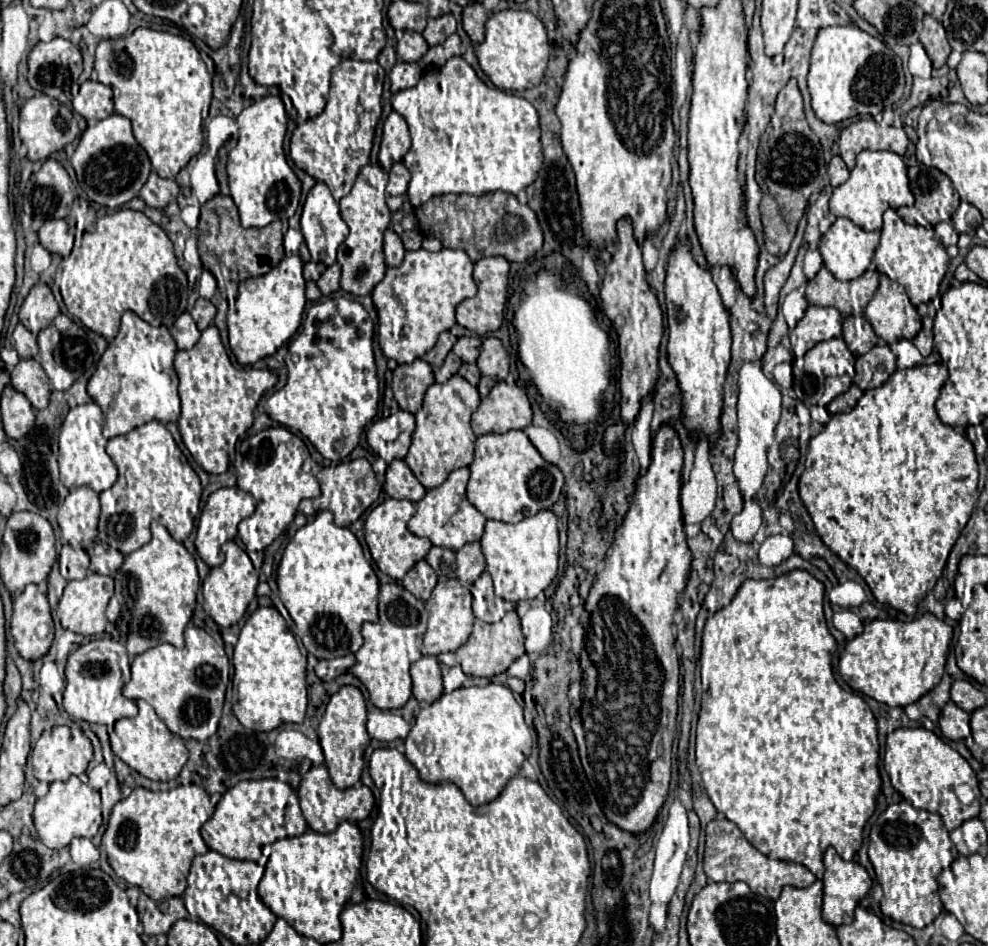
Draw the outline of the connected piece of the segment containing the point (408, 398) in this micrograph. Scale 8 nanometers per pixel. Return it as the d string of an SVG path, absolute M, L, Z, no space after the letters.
M414 360L412 364L402 364L394 370L394 398L402 410L414 414L422 406L424 392L434 384L432 366L424 360Z

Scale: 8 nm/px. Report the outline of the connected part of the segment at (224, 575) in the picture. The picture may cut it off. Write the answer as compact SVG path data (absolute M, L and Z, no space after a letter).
M234 540L226 542L222 550L224 550L224 562L210 570L210 574L201 584L201 591L204 597L202 605L204 611L212 616L212 620L218 626L226 628L236 624L244 616L248 604L254 600L256 586L258 586L258 572L254 570L248 554Z

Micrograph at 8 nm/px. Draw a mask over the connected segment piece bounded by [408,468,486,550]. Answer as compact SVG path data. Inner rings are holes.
M458 468L446 478L444 484L436 486L434 490L428 490L426 496L416 504L416 512L408 522L410 532L428 538L434 546L442 546L450 550L460 550L464 544L480 540L484 534L486 518L466 498L468 478L470 478L470 470Z

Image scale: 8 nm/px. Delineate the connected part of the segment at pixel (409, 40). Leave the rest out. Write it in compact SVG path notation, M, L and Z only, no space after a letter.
M406 30L404 36L400 38L398 46L396 46L396 54L398 54L398 60L404 60L404 62L418 62L422 54L426 54L428 50L428 42L422 38L422 34L418 32L412 32L412 30Z

